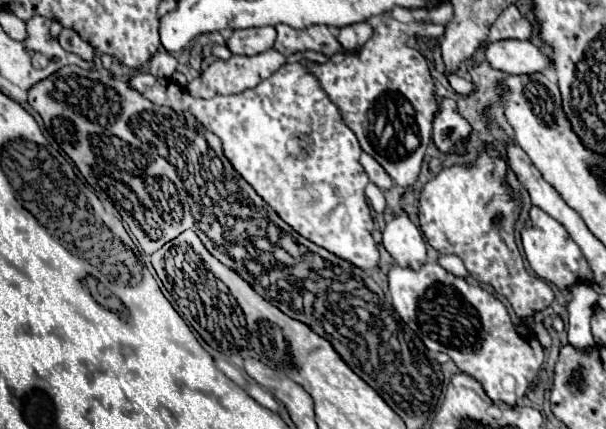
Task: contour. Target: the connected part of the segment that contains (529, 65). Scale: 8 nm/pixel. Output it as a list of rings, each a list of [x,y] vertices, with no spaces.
[[[501,39],[485,45],[485,61],[503,73],[537,73],[551,67],[549,57],[529,41]]]

